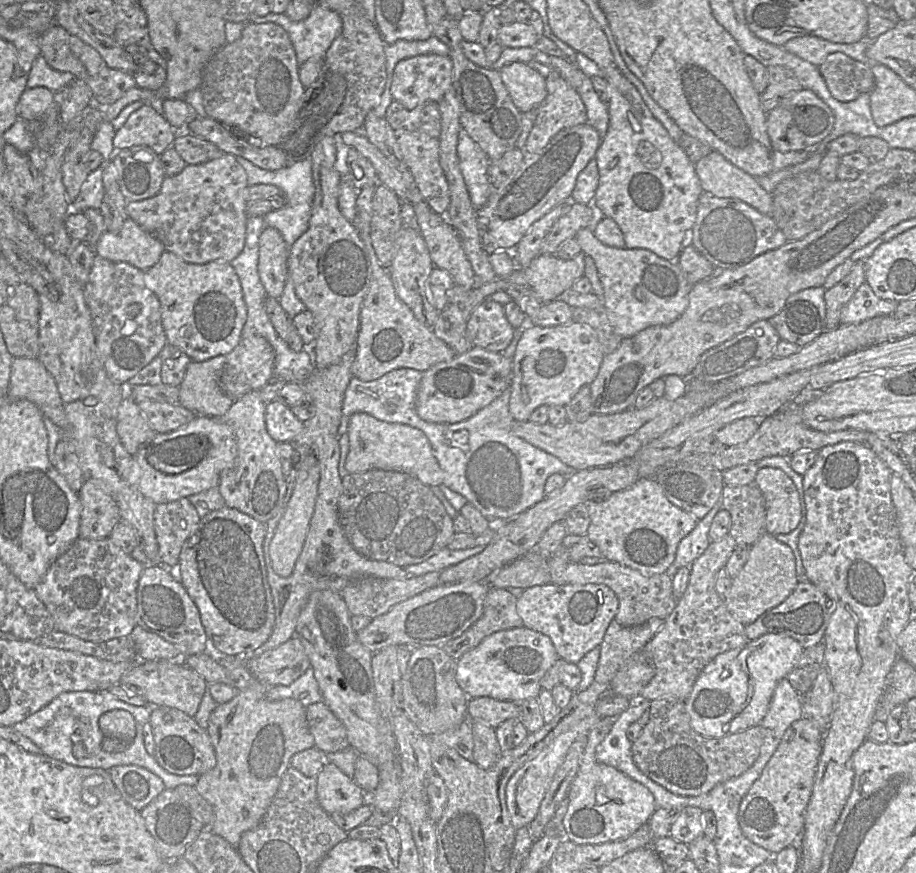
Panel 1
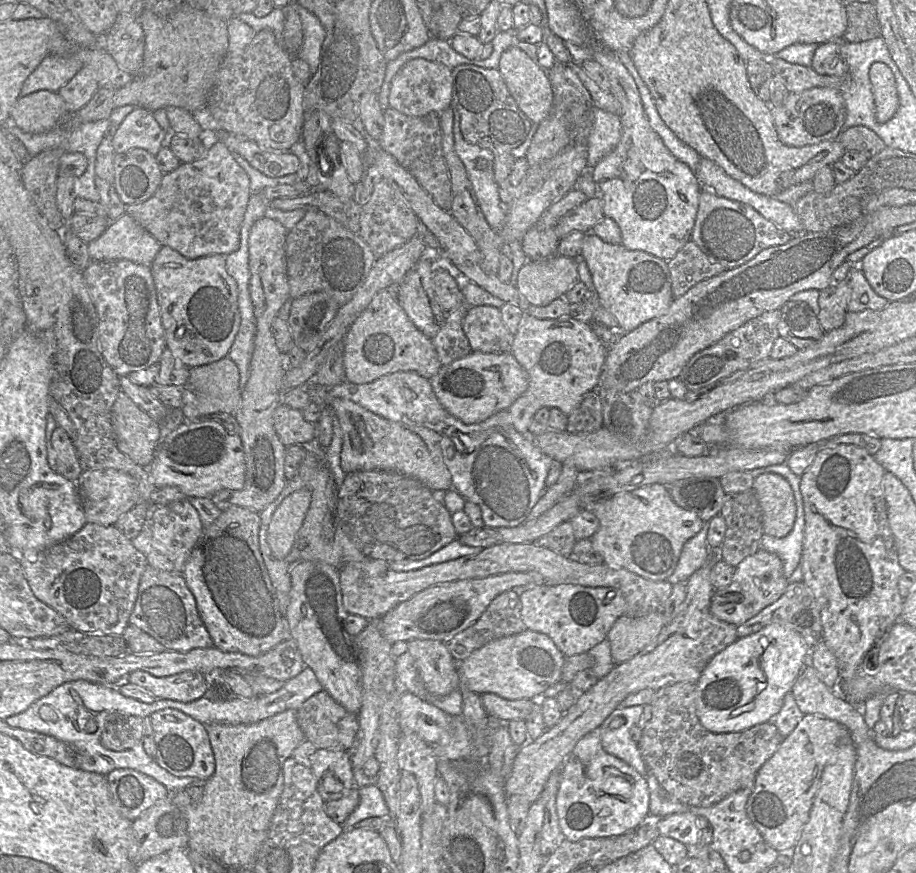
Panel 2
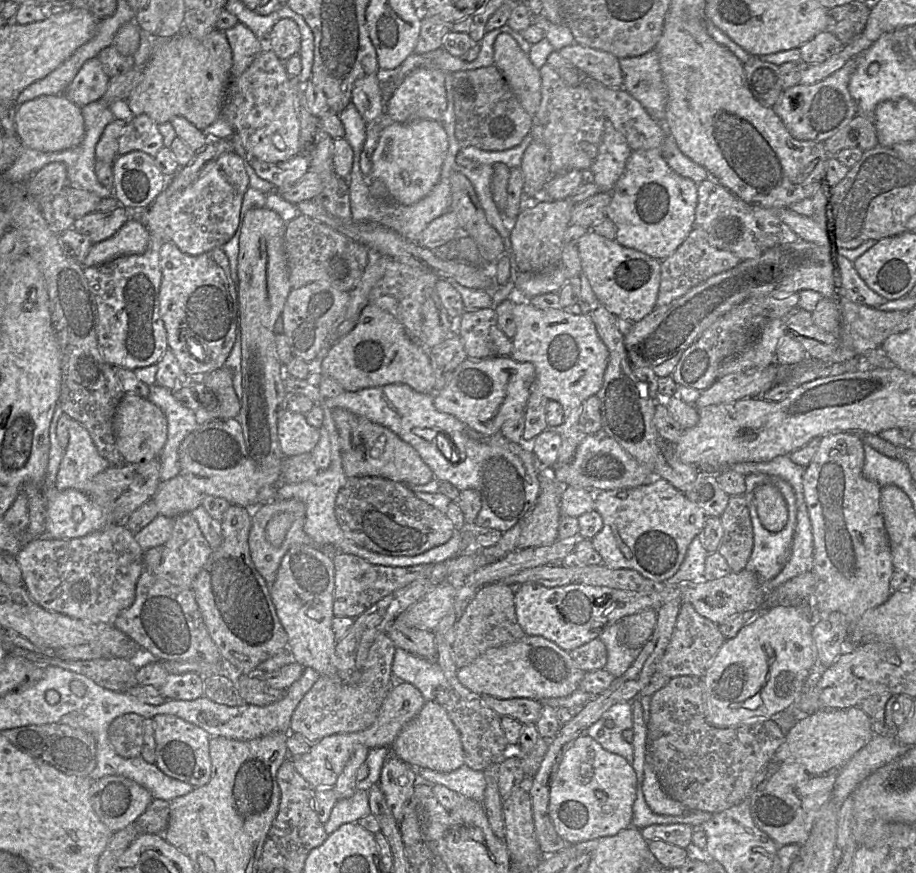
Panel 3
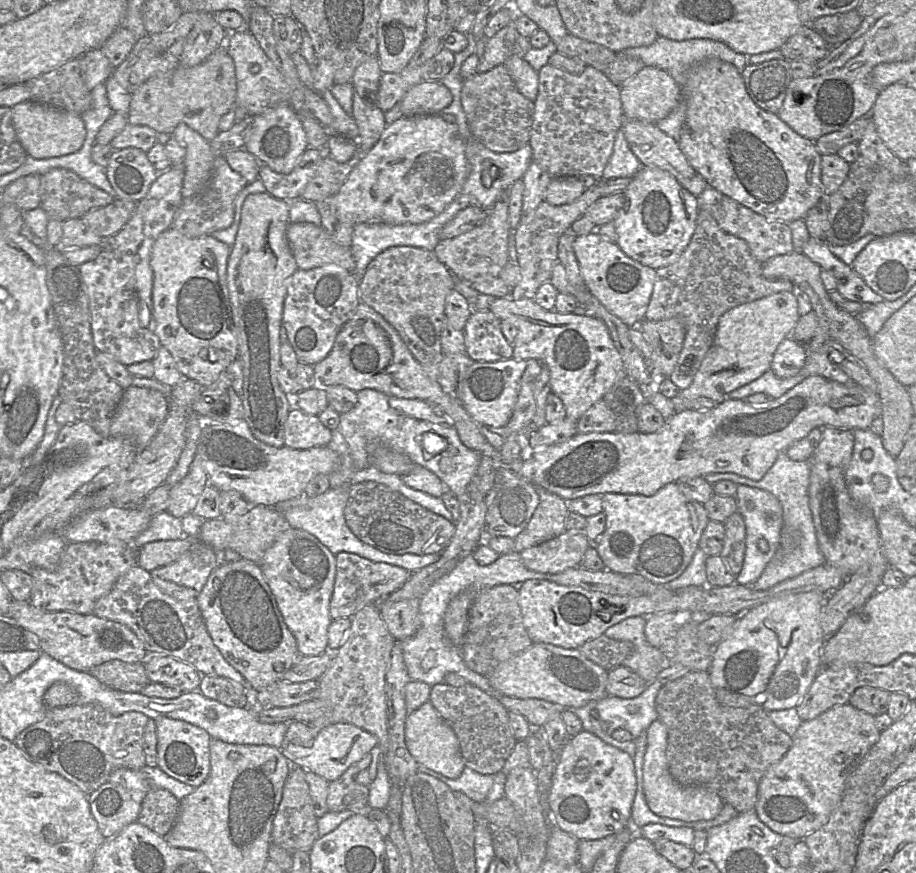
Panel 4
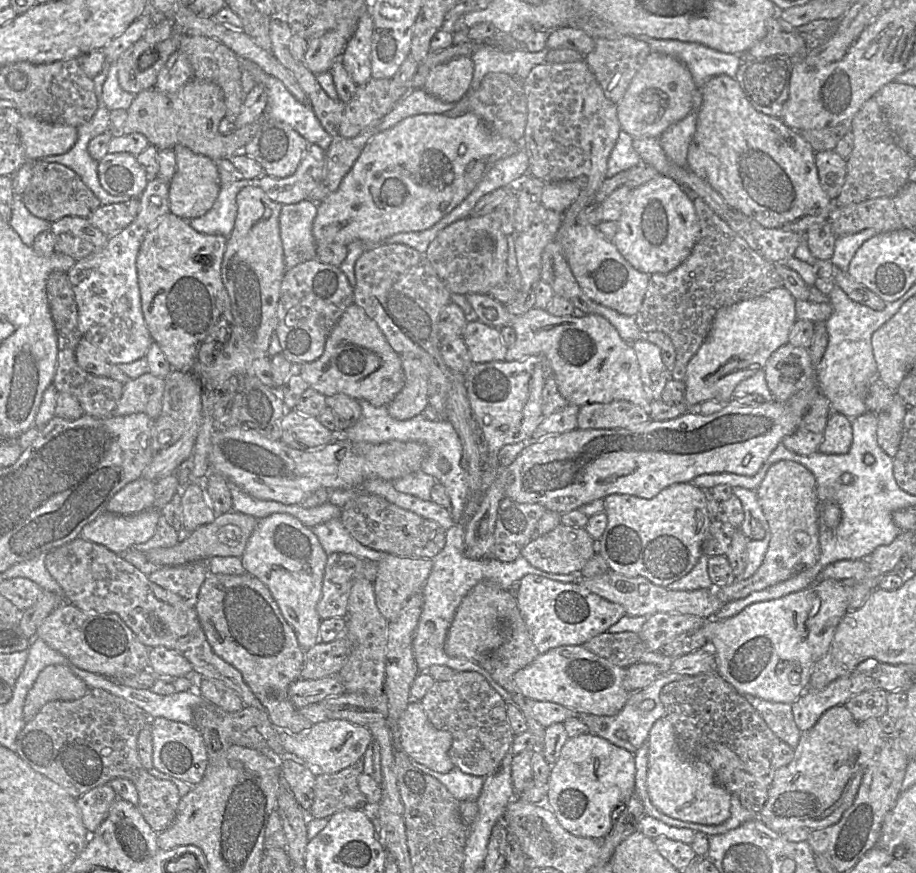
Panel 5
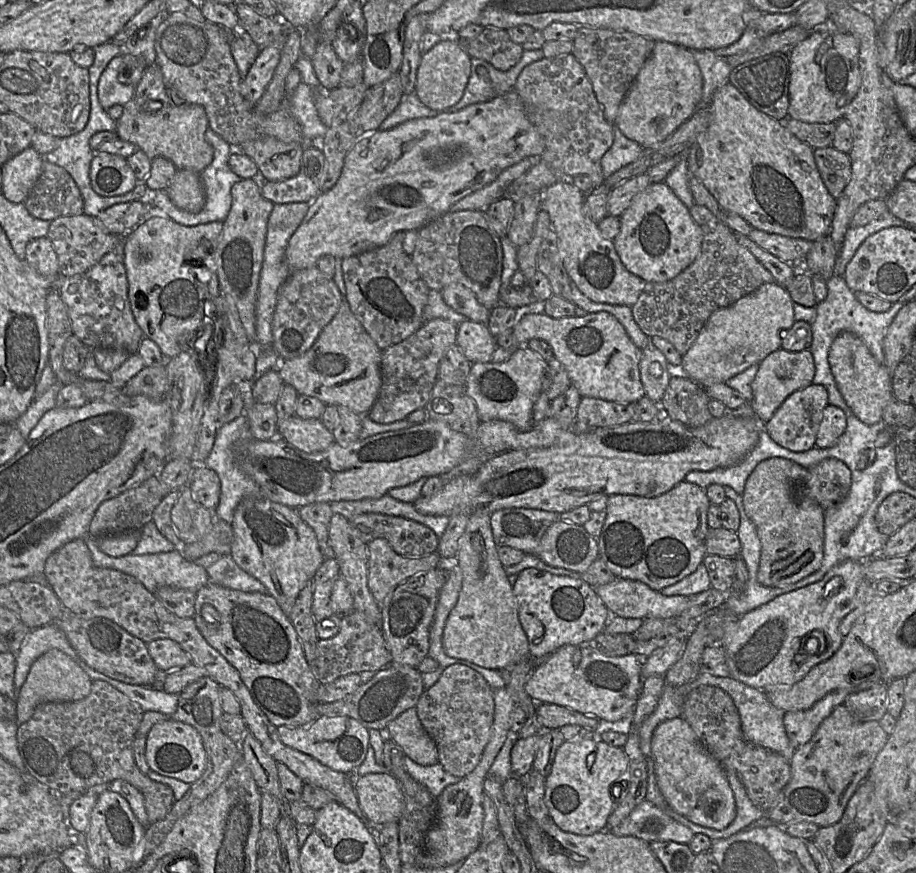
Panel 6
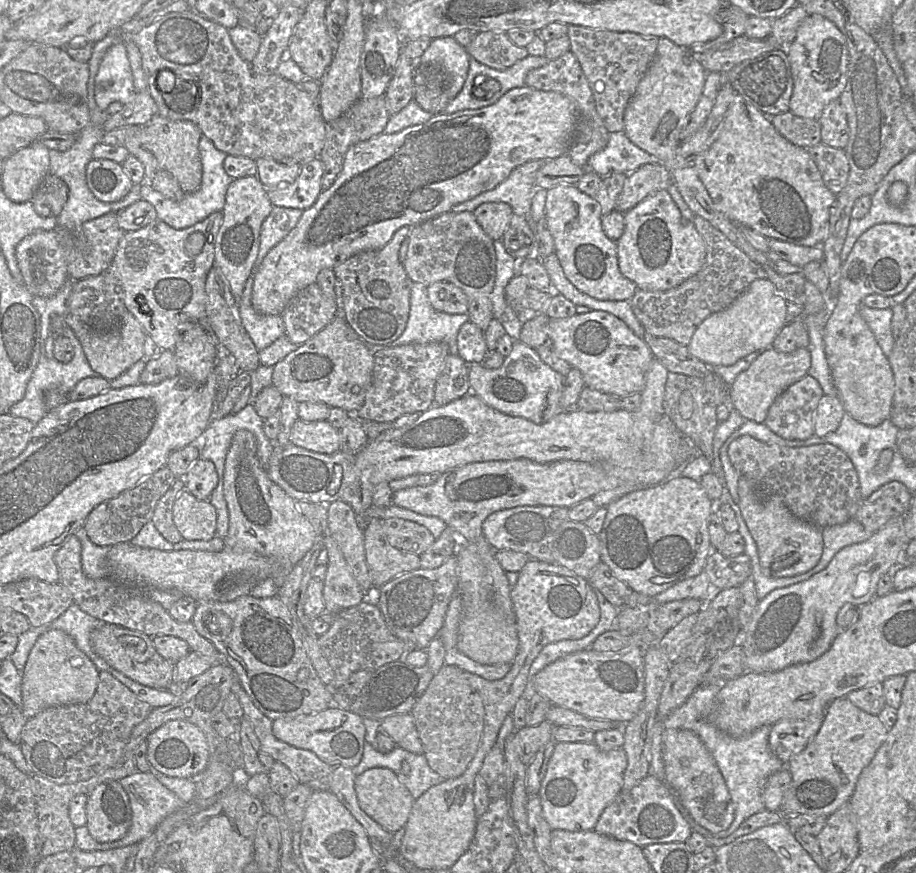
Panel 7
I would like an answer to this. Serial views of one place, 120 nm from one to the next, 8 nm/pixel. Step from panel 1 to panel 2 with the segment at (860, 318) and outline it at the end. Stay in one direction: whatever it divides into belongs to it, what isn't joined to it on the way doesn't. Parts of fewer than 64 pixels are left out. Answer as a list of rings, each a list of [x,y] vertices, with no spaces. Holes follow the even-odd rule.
[[[853,265],[850,268],[847,281],[851,288],[847,311],[880,310],[889,304],[886,298],[878,295],[872,289],[858,266]]]

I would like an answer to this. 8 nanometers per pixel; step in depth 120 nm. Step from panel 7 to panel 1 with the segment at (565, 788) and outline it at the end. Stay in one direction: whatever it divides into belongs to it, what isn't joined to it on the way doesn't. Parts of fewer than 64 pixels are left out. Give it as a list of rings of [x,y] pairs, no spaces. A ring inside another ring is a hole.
[[[615,716],[602,717],[589,730],[579,770],[567,794],[568,807],[563,817],[563,826],[567,839],[578,844],[601,844],[624,839],[647,823],[657,808],[655,798],[648,788],[616,768],[600,763],[596,759],[596,747],[610,732],[615,719]],[[597,787],[604,789],[607,803],[597,803]]]

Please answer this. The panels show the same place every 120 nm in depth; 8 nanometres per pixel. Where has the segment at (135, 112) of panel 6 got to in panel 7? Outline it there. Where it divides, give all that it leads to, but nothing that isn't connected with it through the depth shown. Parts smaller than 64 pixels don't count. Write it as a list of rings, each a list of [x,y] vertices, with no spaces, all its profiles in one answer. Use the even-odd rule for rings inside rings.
[[[156,115],[143,125],[124,128],[128,131],[124,146],[130,155],[142,162],[146,181],[152,179],[158,171],[166,170],[176,178],[185,194],[198,190],[202,180],[202,162],[199,153],[202,132],[196,124],[187,120],[171,120]]]

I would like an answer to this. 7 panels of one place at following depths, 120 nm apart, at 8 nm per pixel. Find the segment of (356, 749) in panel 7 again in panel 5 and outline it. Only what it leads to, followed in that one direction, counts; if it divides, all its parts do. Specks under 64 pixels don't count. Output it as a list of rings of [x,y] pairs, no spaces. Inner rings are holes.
[[[329,720],[318,722],[308,730],[294,734],[285,728],[277,728],[279,739],[286,751],[281,756],[286,759],[299,760],[314,768],[318,773],[337,773],[363,758],[368,745],[374,740],[369,729],[353,724],[347,720]]]

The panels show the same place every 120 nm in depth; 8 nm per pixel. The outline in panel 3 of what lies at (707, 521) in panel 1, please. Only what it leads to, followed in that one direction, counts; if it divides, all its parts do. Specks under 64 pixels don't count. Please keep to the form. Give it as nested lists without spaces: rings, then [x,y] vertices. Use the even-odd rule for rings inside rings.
[[[696,536],[689,544],[678,571],[663,583],[676,585],[704,579],[707,555],[708,552],[703,545],[702,537]]]

